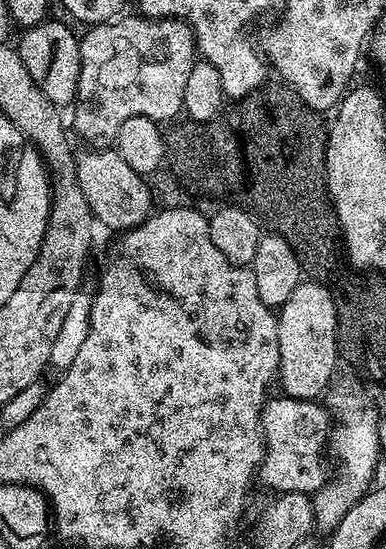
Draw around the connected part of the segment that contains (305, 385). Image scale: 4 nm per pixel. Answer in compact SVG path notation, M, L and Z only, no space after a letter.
M312 280L302 281L301 285L291 292L291 300L287 300L279 308L277 314L277 327L279 328L279 386L286 395L291 398L320 399L321 393L329 386L333 373L337 370L339 355L337 353L337 317L335 316L335 304L327 292L317 282Z

